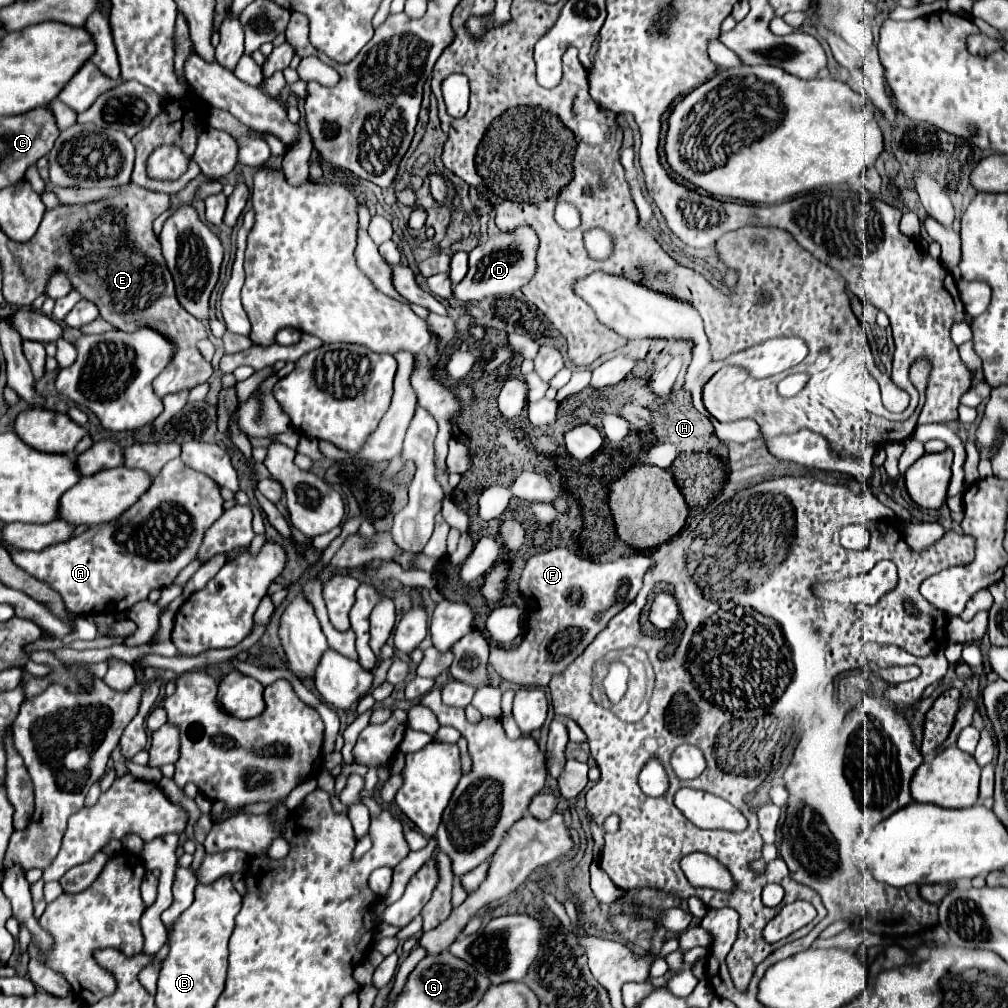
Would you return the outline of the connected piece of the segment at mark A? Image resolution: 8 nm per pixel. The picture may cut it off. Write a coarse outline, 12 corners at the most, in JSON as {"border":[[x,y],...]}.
{"border":[[176,458],[120,518],[12,560],[76,614],[170,586],[224,512]]}

